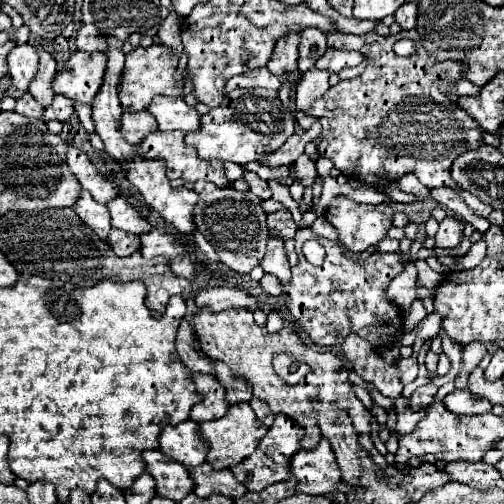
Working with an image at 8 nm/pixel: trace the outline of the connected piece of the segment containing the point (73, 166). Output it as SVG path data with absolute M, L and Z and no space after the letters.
M68 145L66 157L68 157L70 171L76 175L82 189L86 189L94 197L94 201L108 203L110 199L114 199L118 195L118 191L112 187L108 177L96 169L96 165L88 159L88 155L84 151L76 149L74 145Z

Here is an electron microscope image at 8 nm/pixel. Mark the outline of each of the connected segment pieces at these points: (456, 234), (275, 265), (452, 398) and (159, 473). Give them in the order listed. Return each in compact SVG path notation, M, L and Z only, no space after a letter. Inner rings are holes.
M446 217L442 223L440 223L440 229L438 233L434 235L434 241L436 241L436 247L442 247L442 249L452 249L452 247L458 247L460 239L462 239L462 221L454 219L454 217Z
M280 239L268 241L266 255L260 261L260 267L264 269L264 273L274 273L280 279L280 283L286 283L292 277L288 259L286 259L286 251L284 251L284 243Z
M454 389L444 397L444 407L456 415L476 415L476 413L488 413L492 409L492 403L488 399L476 399L468 389Z
M144 451L142 459L146 463L146 471L154 477L156 481L156 493L160 497L168 497L174 501L184 499L192 491L192 479L188 475L188 469L160 451Z

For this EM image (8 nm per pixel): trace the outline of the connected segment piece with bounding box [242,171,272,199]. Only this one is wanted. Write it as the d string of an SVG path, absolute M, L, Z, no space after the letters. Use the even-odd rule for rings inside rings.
M246 171L242 179L248 183L250 191L252 191L254 195L258 195L260 199L270 199L270 197L272 197L272 193L270 193L270 189L268 189L268 183L266 183L266 181L262 181L256 173Z

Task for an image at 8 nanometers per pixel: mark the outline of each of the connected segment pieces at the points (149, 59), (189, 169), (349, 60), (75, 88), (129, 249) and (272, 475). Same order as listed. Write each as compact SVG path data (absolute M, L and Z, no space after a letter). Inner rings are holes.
M154 43L150 47L132 47L132 51L126 55L126 67L122 71L120 81L120 103L128 111L142 111L150 105L154 95L170 95L180 97L182 89L174 83L174 71L178 67L178 55L160 43Z
M152 131L140 143L140 153L144 159L156 159L166 163L168 179L184 179L184 181L212 181L218 187L230 185L224 177L222 161L206 161L196 155L194 147L184 145L182 131Z
M328 49L318 61L316 67L324 69L328 73L340 73L346 67L354 67L362 61L362 53L358 51L338 51L338 49Z
M78 49L64 63L64 69L54 75L52 89L74 103L76 101L90 103L102 85L104 69L106 69L104 53L98 51L88 53Z
M112 229L110 235L108 235L108 239L106 239L106 243L114 249L114 253L118 257L132 255L140 247L138 235L132 235L132 233L126 233L126 231L120 231L120 229Z
M276 415L272 427L268 429L268 435L264 435L264 439L260 439L260 443L256 445L256 451L248 459L244 459L236 467L232 467L234 477L246 487L246 491L262 491L272 483L290 479L288 463L290 463L292 455L300 449L302 437L304 437L304 429L298 423L294 423L286 415Z

